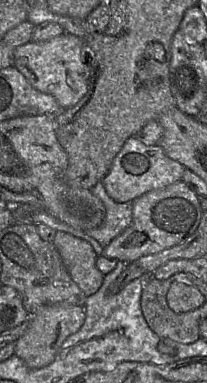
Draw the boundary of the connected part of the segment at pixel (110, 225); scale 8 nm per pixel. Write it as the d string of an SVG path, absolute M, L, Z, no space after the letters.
M99 181L91 190L104 204L106 216L100 227L84 233L95 239L104 249L114 238L119 236L131 225L133 204L132 202L115 202L107 194L102 181Z

